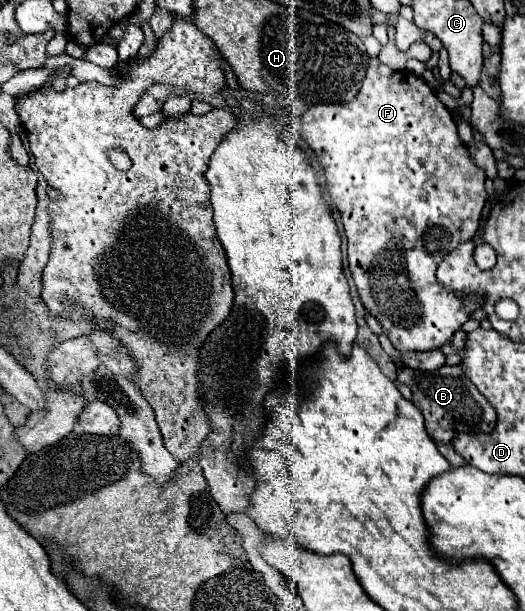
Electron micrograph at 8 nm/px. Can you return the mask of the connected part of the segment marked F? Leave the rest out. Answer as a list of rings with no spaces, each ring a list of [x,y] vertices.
[[[370,58],[366,78],[362,80],[362,86],[360,86],[360,92],[358,92],[356,100],[352,100],[348,104],[316,104],[316,106],[310,106],[302,116],[300,134],[304,136],[308,146],[318,152],[318,160],[326,170],[328,192],[332,196],[332,202],[336,204],[336,208],[342,214],[344,234],[346,234],[346,240],[348,240],[350,272],[352,272],[352,278],[356,282],[356,288],[358,288],[358,294],[360,294],[360,300],[362,300],[364,308],[368,310],[368,314],[372,314],[384,326],[386,336],[392,340],[392,344],[398,350],[402,350],[402,352],[434,350],[434,348],[446,344],[450,340],[450,336],[470,318],[470,312],[480,308],[480,302],[482,302],[482,300],[472,300],[472,298],[464,298],[464,296],[460,298],[454,290],[440,286],[434,272],[438,268],[438,262],[448,252],[452,252],[454,246],[458,246],[460,242],[464,242],[464,240],[468,240],[476,234],[476,230],[480,226],[480,214],[482,214],[482,208],[484,208],[487,201],[485,189],[487,176],[484,170],[480,170],[478,166],[472,164],[464,142],[458,138],[456,124],[454,124],[454,118],[452,118],[450,110],[436,98],[436,94],[430,90],[430,86],[422,78],[412,76],[412,72],[408,72],[408,70],[394,72],[392,76],[382,76],[382,74],[378,74],[378,66],[380,66],[380,60]]]

